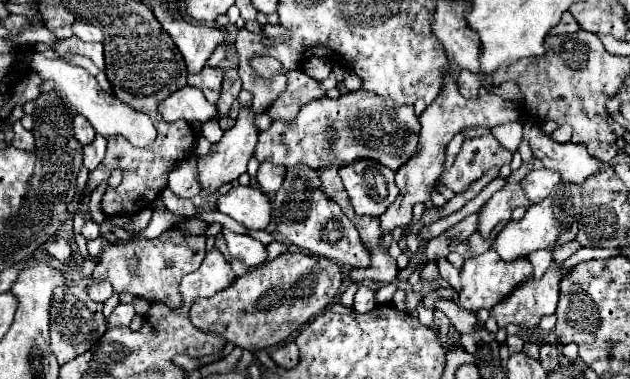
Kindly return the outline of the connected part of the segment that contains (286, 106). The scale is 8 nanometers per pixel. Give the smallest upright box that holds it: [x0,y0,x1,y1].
[266,71,326,123]

